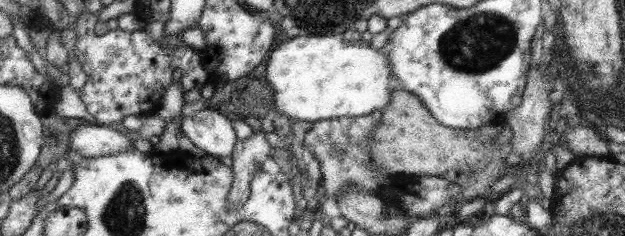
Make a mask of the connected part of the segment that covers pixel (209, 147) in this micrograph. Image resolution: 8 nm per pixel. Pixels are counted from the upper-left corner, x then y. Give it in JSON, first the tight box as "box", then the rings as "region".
{"box":[180,109,237,158],"region":[[[209,109],[182,116],[180,131],[197,149],[213,158],[231,156],[237,141],[231,120]]]}

